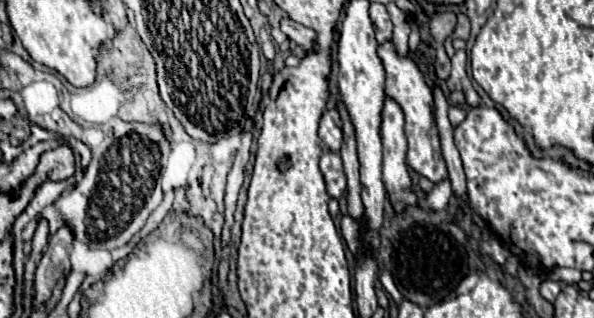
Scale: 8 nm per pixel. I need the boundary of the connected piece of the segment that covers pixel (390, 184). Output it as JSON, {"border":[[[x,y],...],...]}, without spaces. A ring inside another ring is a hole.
{"border":[[[386,96],[384,100],[380,134],[382,134],[382,146],[384,146],[382,180],[396,212],[402,212],[406,206],[416,204],[416,194],[412,192],[412,182],[406,166],[404,114],[402,114],[402,108],[390,96]]]}

